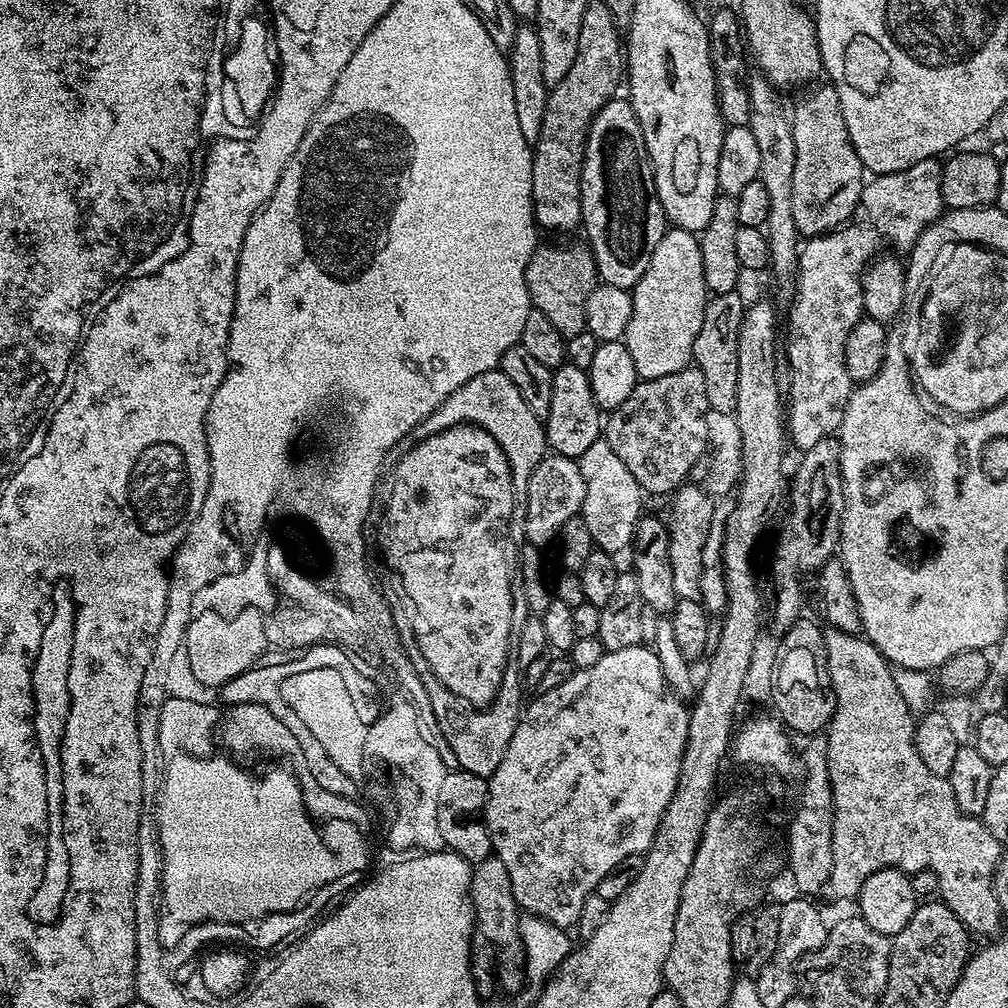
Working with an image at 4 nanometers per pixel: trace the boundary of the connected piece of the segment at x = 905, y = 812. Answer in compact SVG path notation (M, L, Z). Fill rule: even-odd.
M828 628L824 634L824 645L826 646L826 662L830 670L830 682L834 690L834 698L836 699L836 709L832 715L832 720L828 723L826 729L826 739L828 742L828 769L830 770L830 782L832 783L832 801L834 802L834 834L832 835L832 869L830 870L830 878L828 879L827 891L833 892L840 900L848 900L859 897L862 890L862 882L866 882L866 878L870 878L870 874L874 874L883 868L896 868L899 872L914 873L925 868L926 870L934 870L934 874L938 874L938 882L940 883L939 899L948 905L956 917L964 923L964 927L968 929L973 937L984 936L983 938L992 938L1001 931L1000 919L1002 913L998 906L998 900L994 898L994 890L992 883L994 882L994 870L1002 855L1002 846L998 842L998 838L994 838L994 834L984 825L983 819L968 816L959 809L956 798L956 788L947 778L938 774L930 774L930 770L926 766L926 762L922 762L922 758L918 758L918 750L916 749L916 726L917 721L914 719L913 713L908 711L906 702L902 702L902 694L898 694L898 686L894 686L894 678L892 677L892 668L890 667L884 656L874 647L863 635L855 632L843 632L837 628Z

